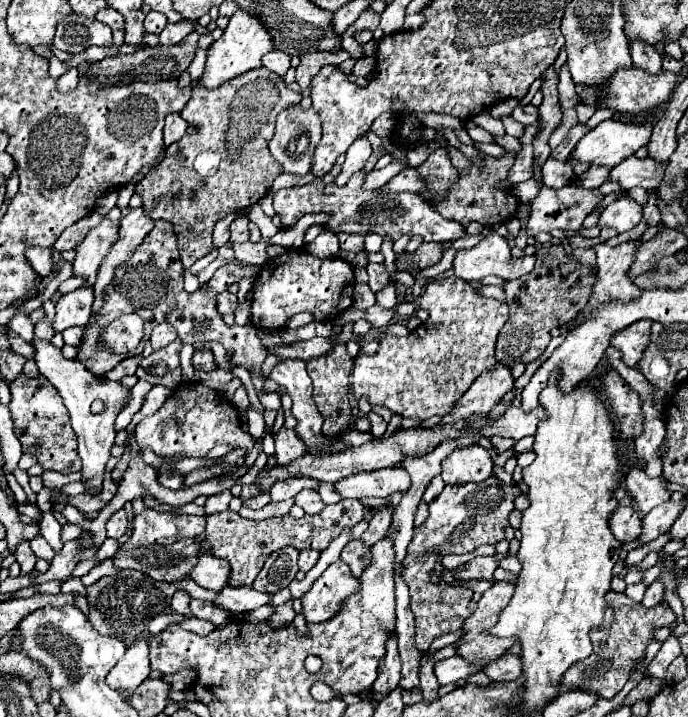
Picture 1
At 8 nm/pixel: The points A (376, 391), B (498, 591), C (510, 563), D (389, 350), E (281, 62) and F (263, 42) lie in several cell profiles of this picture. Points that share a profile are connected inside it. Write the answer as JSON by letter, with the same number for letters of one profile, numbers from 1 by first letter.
{"A":1,"B":2,"C":3,"D":1,"E":4,"F":5}

